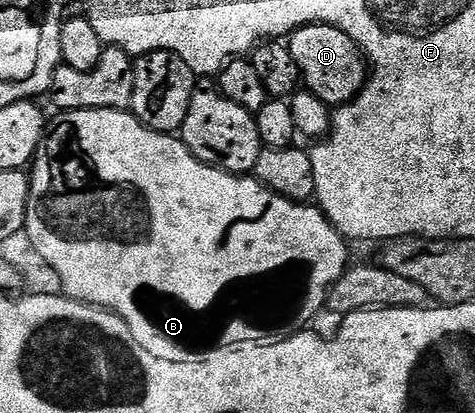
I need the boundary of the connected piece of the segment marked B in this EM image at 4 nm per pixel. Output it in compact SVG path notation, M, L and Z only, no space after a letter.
M68 110L58 115L59 119L50 123L49 129L44 133L41 144L37 148L34 159L29 167L29 177L31 187L29 188L29 200L27 201L27 224L25 235L31 241L31 246L47 261L47 266L59 277L59 282L64 286L66 297L76 298L79 302L88 302L91 306L102 306L104 310L111 310L114 314L119 314L129 324L129 332L145 348L145 352L153 352L161 360L173 360L174 362L193 362L197 356L208 354L211 350L220 350L223 346L242 346L253 342L274 342L281 338L289 338L293 334L298 334L307 326L322 310L327 306L327 296L330 294L333 284L342 274L347 271L349 259L347 259L348 239L336 232L333 224L327 219L318 205L307 202L290 202L285 196L273 192L264 186L258 178L254 176L244 176L241 174L230 174L224 170L218 170L216 166L205 164L189 152L189 148L175 134L162 134L156 130L151 130L144 126L134 114L126 110Z

